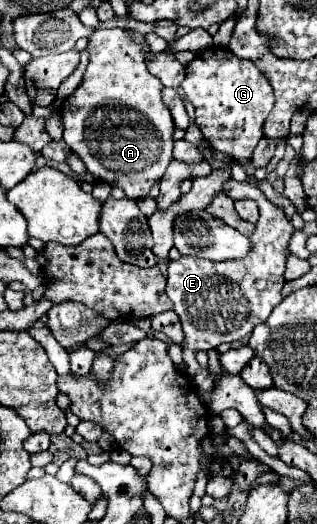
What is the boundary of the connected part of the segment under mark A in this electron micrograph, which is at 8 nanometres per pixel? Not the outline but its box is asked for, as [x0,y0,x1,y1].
[62,27,174,199]

